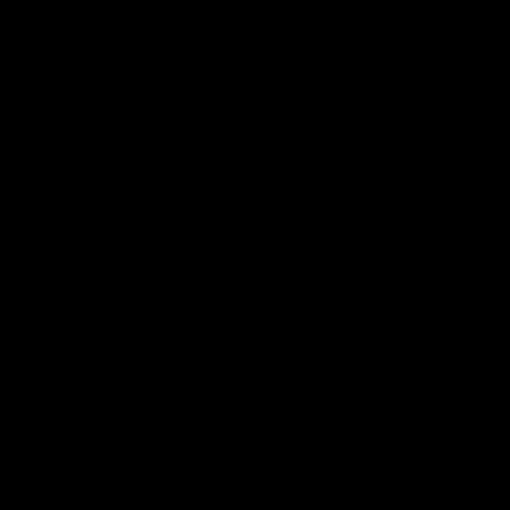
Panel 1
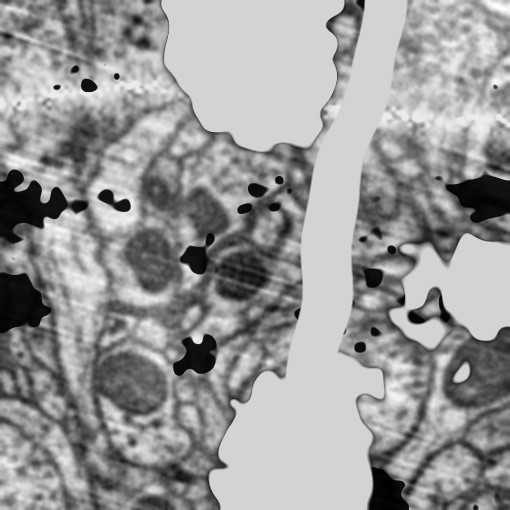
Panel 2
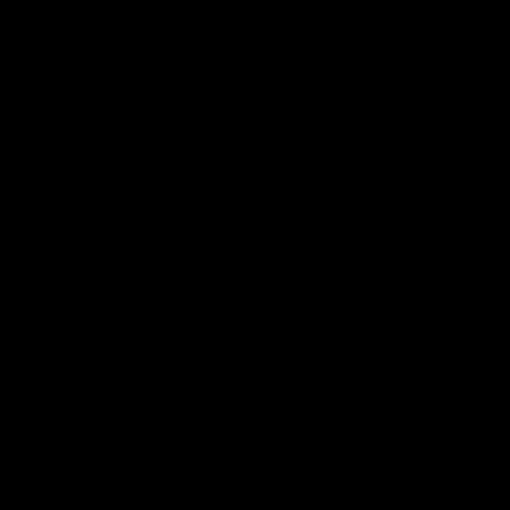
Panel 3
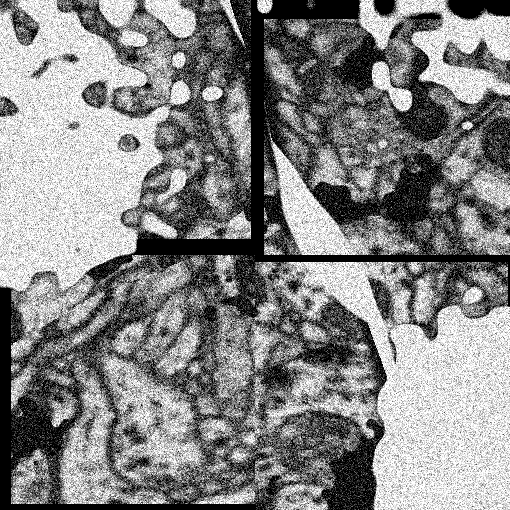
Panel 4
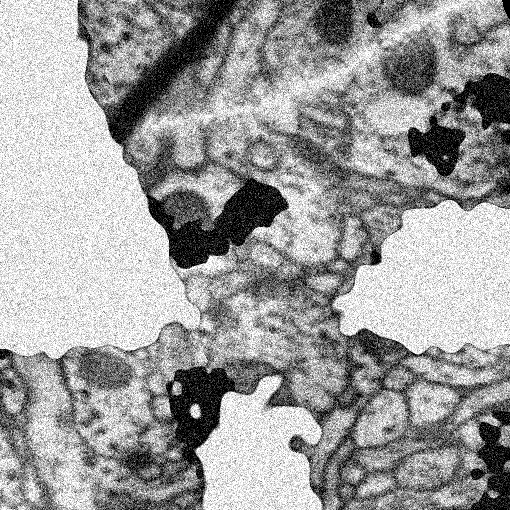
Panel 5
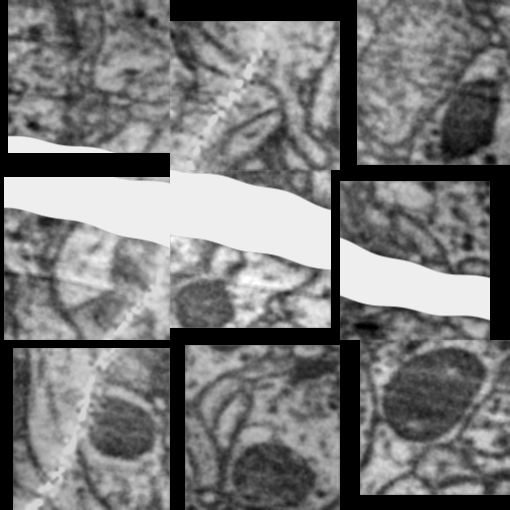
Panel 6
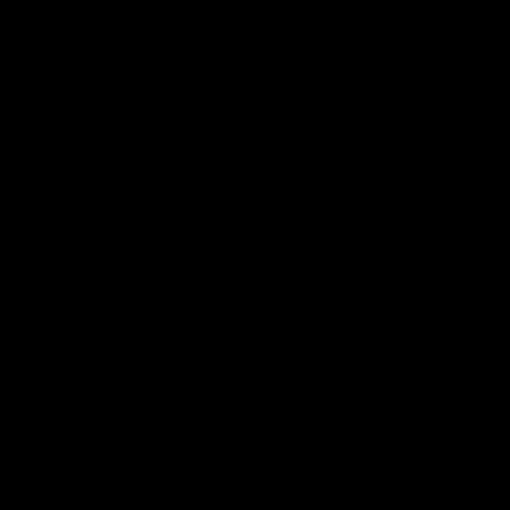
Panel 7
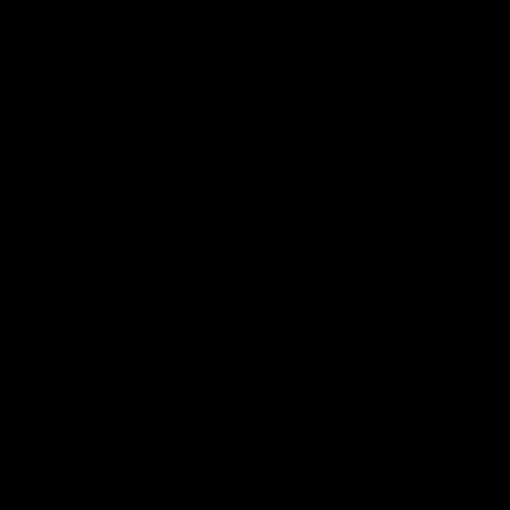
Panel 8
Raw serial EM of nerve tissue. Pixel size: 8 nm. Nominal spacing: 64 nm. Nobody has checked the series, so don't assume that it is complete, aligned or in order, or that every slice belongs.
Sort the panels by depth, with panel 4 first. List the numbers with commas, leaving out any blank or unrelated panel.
4, 5, 6, 2

